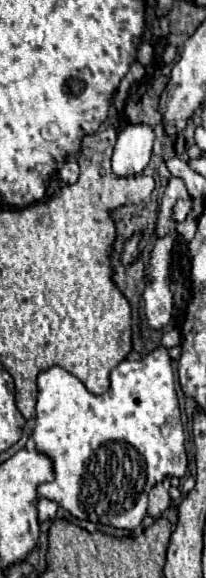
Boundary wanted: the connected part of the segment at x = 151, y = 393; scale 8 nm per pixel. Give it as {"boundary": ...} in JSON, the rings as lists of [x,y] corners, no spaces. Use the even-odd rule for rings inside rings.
{"boundary":[[[166,348],[150,352],[142,362],[122,360],[110,376],[110,390],[94,396],[86,386],[60,366],[52,366],[38,376],[36,426],[32,432],[36,450],[42,450],[54,462],[54,480],[38,486],[38,494],[56,502],[72,516],[90,522],[102,522],[120,530],[134,530],[148,512],[148,494],[164,478],[182,478],[187,472],[184,428],[180,420],[174,374]]]}

